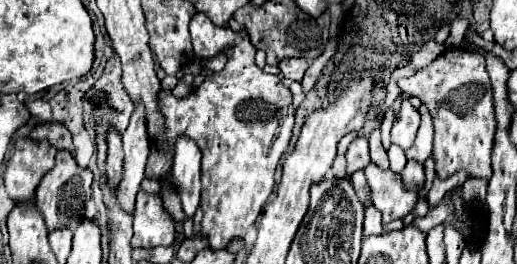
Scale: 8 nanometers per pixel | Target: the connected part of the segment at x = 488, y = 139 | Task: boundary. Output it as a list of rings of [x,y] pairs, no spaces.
[[[447,50],[415,76],[399,80],[399,88],[427,104],[433,116],[433,156],[439,178],[449,178],[459,170],[479,178],[491,176],[491,152],[497,122],[493,118],[493,90],[483,56],[467,50]]]

